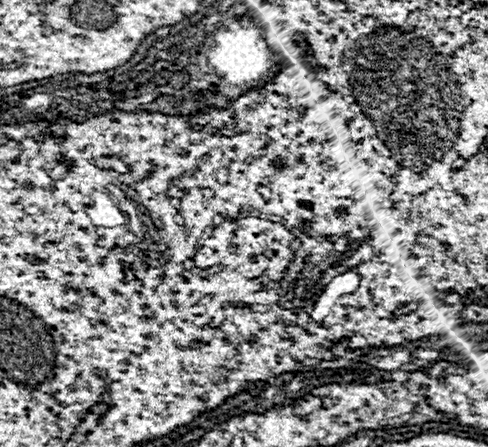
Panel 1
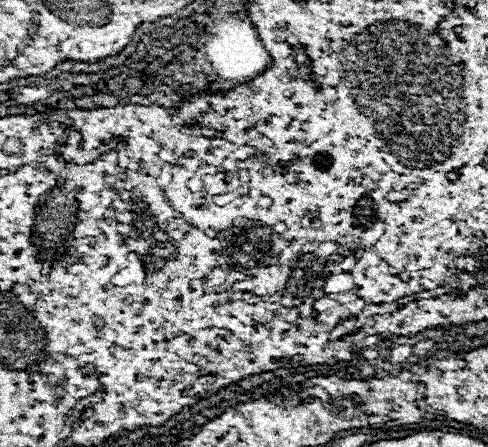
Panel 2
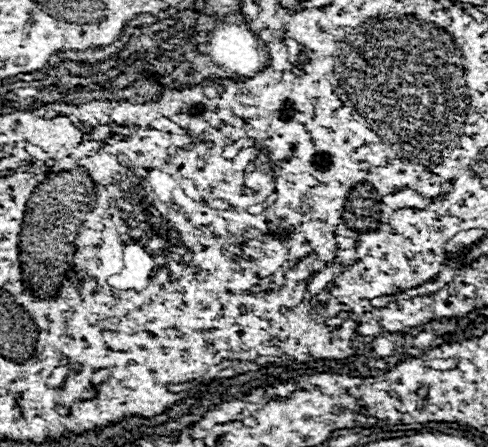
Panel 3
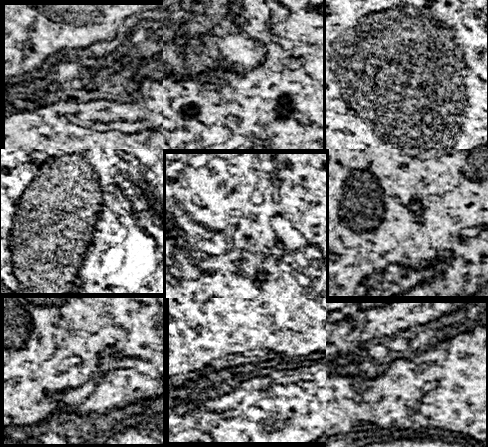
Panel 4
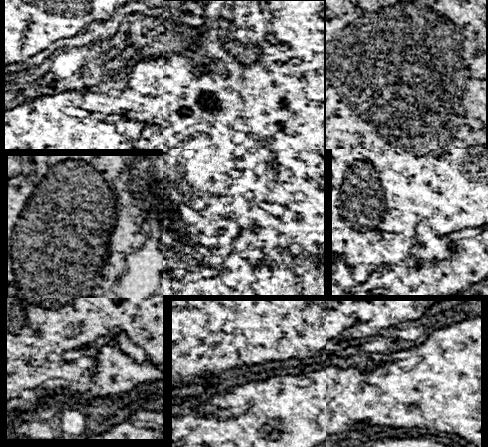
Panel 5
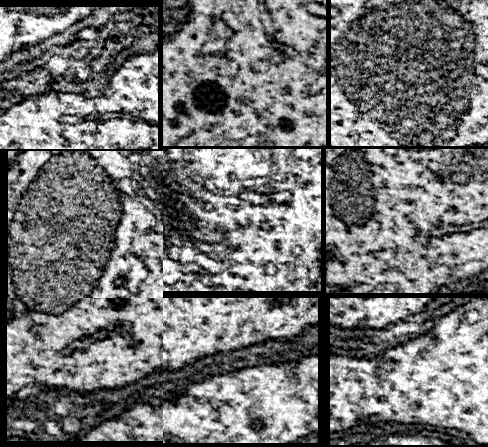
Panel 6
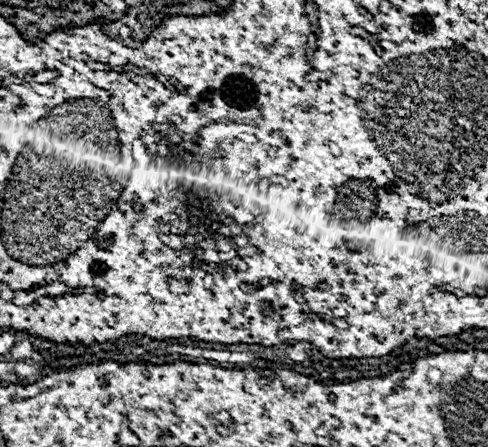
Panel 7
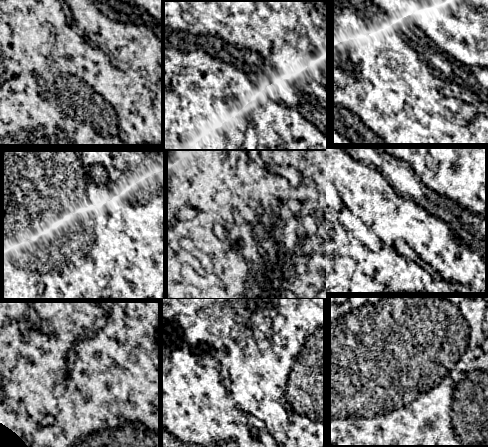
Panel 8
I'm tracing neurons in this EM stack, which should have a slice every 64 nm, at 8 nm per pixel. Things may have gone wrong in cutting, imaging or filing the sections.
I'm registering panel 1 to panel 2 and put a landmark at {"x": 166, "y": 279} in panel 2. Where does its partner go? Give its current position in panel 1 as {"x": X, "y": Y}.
{"x": 168, "y": 282}

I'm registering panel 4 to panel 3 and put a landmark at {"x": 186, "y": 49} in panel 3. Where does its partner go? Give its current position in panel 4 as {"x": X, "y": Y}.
{"x": 183, "y": 49}

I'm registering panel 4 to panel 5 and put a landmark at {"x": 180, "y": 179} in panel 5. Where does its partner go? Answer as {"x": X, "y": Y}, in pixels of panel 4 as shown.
{"x": 184, "y": 187}

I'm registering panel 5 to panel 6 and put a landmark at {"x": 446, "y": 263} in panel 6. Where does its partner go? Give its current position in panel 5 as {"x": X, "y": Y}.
{"x": 453, "y": 264}

